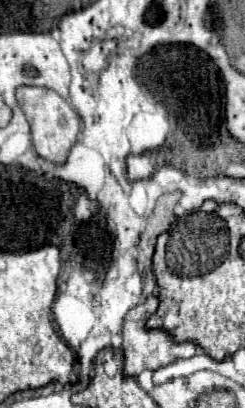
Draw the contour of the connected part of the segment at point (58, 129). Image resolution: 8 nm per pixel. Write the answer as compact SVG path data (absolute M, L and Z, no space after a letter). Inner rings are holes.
M20 86L16 90L16 98L18 98L22 112L26 114L30 128L32 128L32 142L34 142L38 156L44 160L50 160L54 164L66 162L68 152L74 146L76 136L80 132L80 116L74 112L74 108L50 88Z

